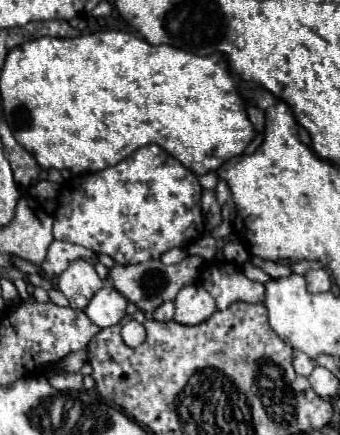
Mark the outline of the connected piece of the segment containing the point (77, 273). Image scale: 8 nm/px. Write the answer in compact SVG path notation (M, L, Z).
M85 259L73 261L57 279L57 289L69 299L73 309L85 309L95 291L99 291L103 285L105 281Z

